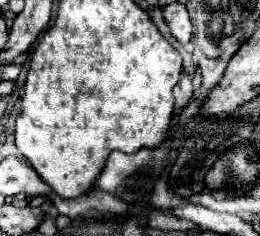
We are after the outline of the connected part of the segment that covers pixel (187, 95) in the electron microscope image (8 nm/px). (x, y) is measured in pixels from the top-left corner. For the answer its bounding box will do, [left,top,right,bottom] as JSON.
[174,75,192,115]

